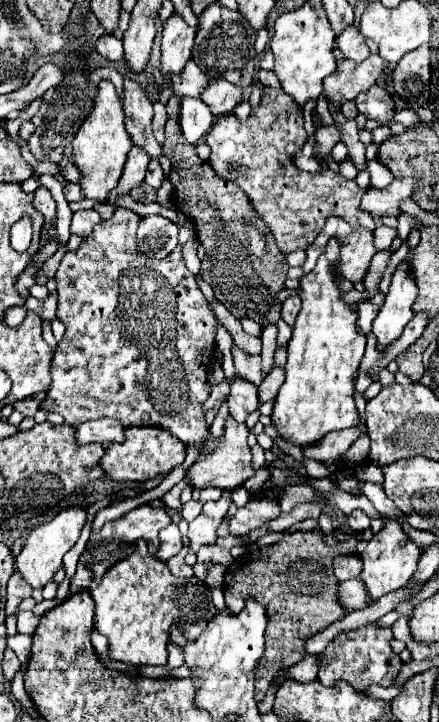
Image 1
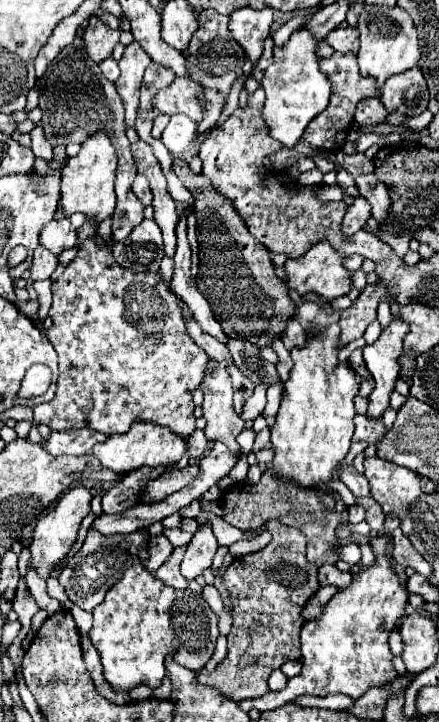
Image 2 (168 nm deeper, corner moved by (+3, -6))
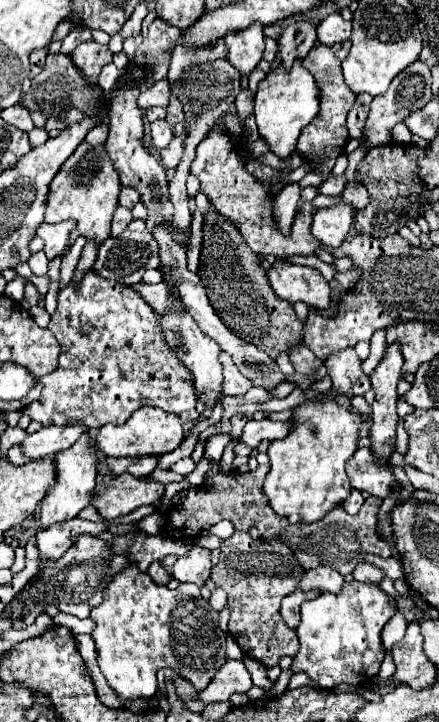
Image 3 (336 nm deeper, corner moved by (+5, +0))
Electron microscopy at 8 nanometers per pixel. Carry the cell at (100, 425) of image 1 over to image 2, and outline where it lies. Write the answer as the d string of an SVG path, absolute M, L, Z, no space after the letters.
M89 428L81 430L65 430L65 432L51 432L49 438L43 442L45 450L53 456L59 454L73 454L83 456L91 452L97 442L105 442L107 436L101 432L91 432Z

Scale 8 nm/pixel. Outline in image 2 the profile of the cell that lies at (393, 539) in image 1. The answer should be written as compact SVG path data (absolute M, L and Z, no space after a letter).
M385 536L373 538L371 548L377 556L377 564L353 574L353 582L347 588L337 590L337 594L325 604L323 614L303 624L303 670L295 678L299 682L299 688L295 690L297 694L347 694L357 700L369 688L387 684L399 676L391 662L393 654L387 638L393 626L397 626L397 620L405 616L407 590L401 588L397 572L389 566L391 558L385 556Z

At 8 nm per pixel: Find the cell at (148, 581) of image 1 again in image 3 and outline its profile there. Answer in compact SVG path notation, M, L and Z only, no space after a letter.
M129 564L109 582L103 602L91 608L89 618L95 622L91 638L97 650L97 664L107 684L121 700L151 698L155 694L155 676L159 668L169 666L179 670L181 676L191 680L197 690L203 690L215 676L217 668L225 664L225 632L219 628L219 612L215 612L201 596L185 596L179 590L155 584L149 574L137 568L137 564Z

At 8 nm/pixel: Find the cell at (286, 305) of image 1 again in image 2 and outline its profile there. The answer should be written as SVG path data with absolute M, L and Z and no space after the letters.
M289 318L287 328L285 328L281 340L283 340L283 344L285 344L287 350L293 350L293 346L303 346L303 342L307 340L307 336L305 336L305 330L299 326L297 318Z

